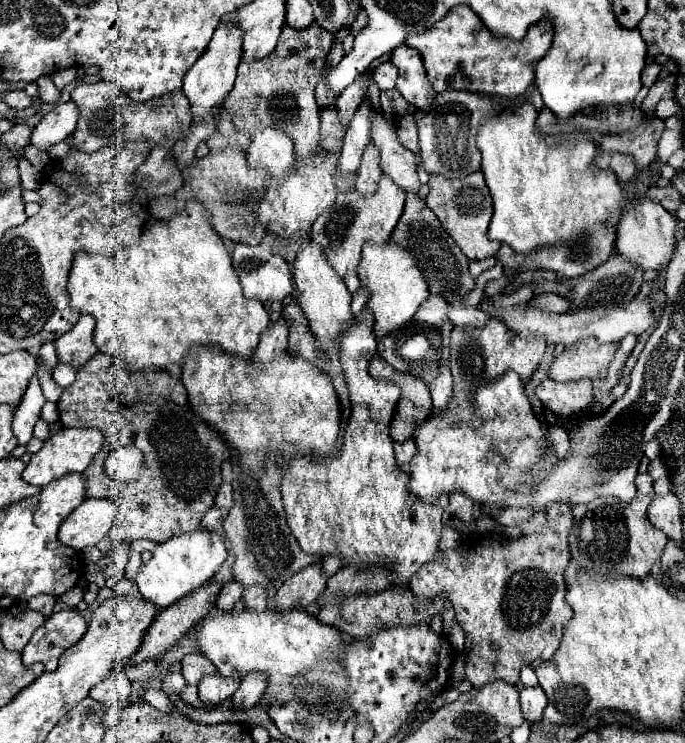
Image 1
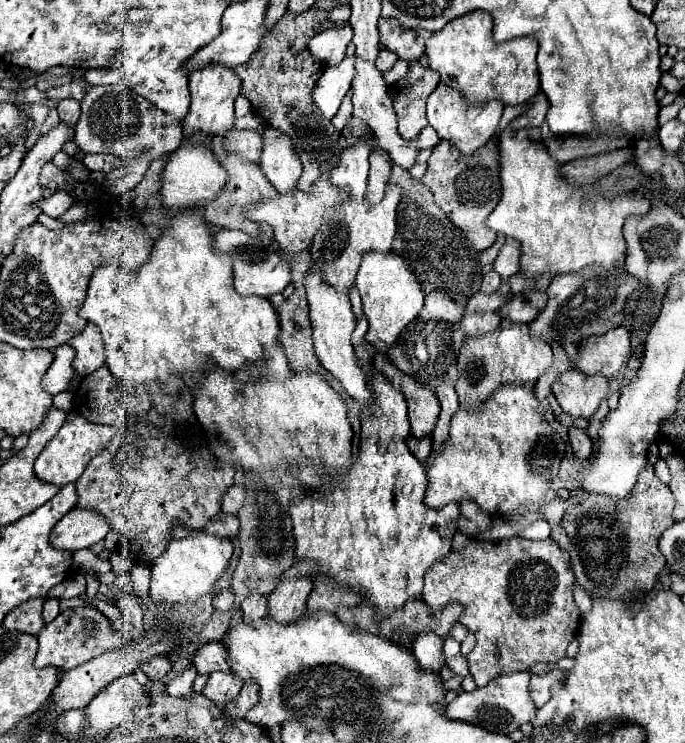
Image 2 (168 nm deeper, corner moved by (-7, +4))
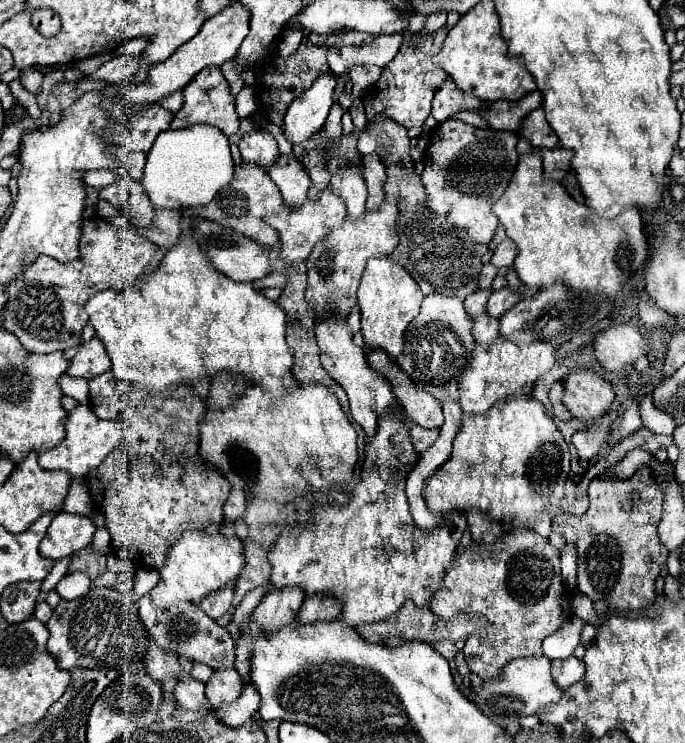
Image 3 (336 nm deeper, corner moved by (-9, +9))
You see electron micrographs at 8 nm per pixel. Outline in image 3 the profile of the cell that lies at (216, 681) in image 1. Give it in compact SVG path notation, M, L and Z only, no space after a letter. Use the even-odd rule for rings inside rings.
M236 669L214 671L210 681L206 683L206 699L212 709L220 709L224 705L234 703L244 689L244 683Z

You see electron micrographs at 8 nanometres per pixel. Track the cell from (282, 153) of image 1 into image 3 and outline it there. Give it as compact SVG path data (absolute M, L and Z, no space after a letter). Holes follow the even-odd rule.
M282 155L278 165L270 169L270 179L276 183L278 191L282 191L282 199L288 207L300 207L306 201L310 177L298 159Z

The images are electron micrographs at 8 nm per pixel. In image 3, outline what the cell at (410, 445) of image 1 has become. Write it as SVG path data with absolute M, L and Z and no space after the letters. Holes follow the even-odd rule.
M412 425L412 427L410 427L410 437L412 437L412 441L414 441L416 453L422 453L422 451L426 451L426 449L436 441L438 431L426 431L426 429L422 429L420 425Z

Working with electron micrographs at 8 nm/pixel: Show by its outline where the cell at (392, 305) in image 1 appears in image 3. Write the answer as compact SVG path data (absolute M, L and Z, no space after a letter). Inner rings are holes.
M370 257L358 287L358 305L362 315L360 333L364 343L372 349L384 349L390 357L400 355L404 351L404 331L418 315L422 299L424 295L418 283L398 263L390 261L390 257Z

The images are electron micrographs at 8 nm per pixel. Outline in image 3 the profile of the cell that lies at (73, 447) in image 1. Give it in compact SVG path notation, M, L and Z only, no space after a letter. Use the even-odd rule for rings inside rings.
M78 405L76 409L72 409L68 413L64 427L66 427L64 441L56 449L44 451L38 457L38 463L42 465L42 469L48 469L48 471L52 471L52 469L68 471L72 477L84 477L88 471L96 469L96 465L124 439L124 431L122 431L120 421L98 419L88 405Z

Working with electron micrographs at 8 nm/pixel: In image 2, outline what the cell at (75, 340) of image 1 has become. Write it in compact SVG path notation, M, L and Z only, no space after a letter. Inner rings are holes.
M86 324L84 330L80 334L76 334L70 342L68 342L74 350L76 350L76 358L72 362L74 370L78 376L88 376L94 370L98 370L100 366L104 366L104 342L100 336L98 326L94 324Z

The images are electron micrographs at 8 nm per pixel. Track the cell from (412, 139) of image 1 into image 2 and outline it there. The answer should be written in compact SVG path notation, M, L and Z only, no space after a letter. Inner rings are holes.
M420 62L408 68L406 78L390 86L394 110L398 116L398 134L402 138L414 138L428 124L426 100L438 86L440 78L434 70L424 68Z

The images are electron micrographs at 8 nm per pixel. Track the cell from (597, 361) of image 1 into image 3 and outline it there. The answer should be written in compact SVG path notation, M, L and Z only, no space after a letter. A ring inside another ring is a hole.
M624 323L600 331L594 341L594 351L606 371L622 371L632 367L640 355L648 353L648 343L636 325Z

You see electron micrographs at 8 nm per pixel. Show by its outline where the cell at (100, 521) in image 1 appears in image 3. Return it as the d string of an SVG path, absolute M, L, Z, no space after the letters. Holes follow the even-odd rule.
M62 511L58 513L58 517L52 519L44 535L44 541L40 543L40 555L52 561L70 557L90 545L94 531L96 527L90 517L72 515L72 513Z

